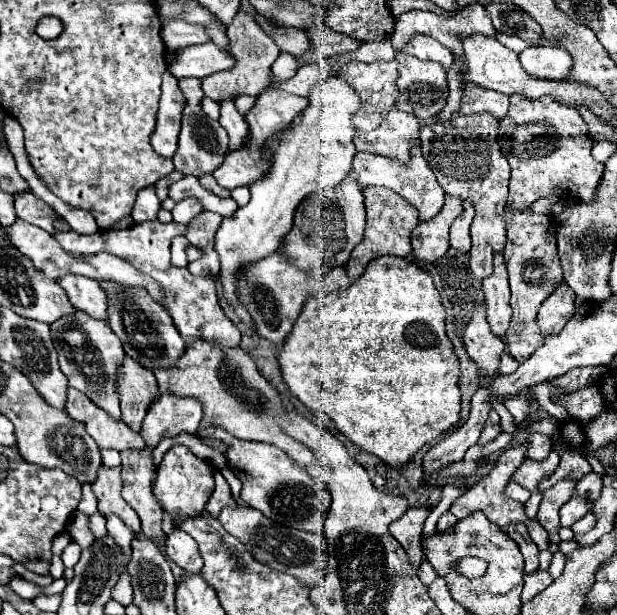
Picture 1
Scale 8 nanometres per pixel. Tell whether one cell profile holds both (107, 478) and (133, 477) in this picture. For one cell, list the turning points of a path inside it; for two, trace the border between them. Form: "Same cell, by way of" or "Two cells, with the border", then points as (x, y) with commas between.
Two cells, with the border (121, 466), (121, 478), (123, 481), (121, 494), (124, 501), (140, 516), (141, 536)

